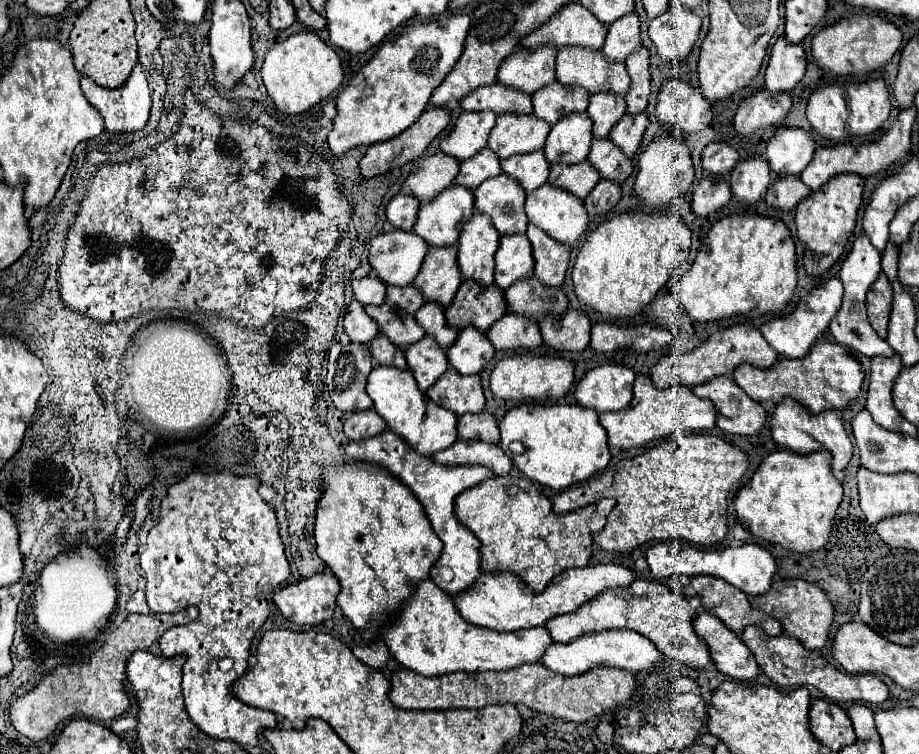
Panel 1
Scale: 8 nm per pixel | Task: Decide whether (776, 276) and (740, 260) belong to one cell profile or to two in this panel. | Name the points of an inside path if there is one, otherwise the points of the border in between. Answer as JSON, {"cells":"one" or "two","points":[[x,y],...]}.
{"cells":"one","points":[[760,259]]}

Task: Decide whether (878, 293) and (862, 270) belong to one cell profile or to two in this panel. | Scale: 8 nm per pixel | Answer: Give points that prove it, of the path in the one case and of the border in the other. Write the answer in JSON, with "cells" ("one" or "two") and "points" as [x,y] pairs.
{"cells":"two","points":[[881,273],[877,276],[875,283],[869,288],[865,302],[866,313],[871,326],[881,338],[886,339]]}

